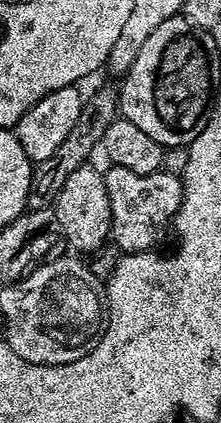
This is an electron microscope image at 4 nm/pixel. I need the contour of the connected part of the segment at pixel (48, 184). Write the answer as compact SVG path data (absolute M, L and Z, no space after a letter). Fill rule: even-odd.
M114 88L99 89L92 97L88 96L84 100L81 119L77 119L73 131L69 131L65 143L61 143L61 147L57 147L57 151L53 151L53 155L49 155L49 159L40 161L34 166L27 200L28 210L47 211L54 206L61 187L65 187L65 179L69 175L73 175L73 171L77 171L77 167L88 164L90 157L87 156L94 151L95 147L97 149L103 140L105 131L115 122L118 113L119 98Z

